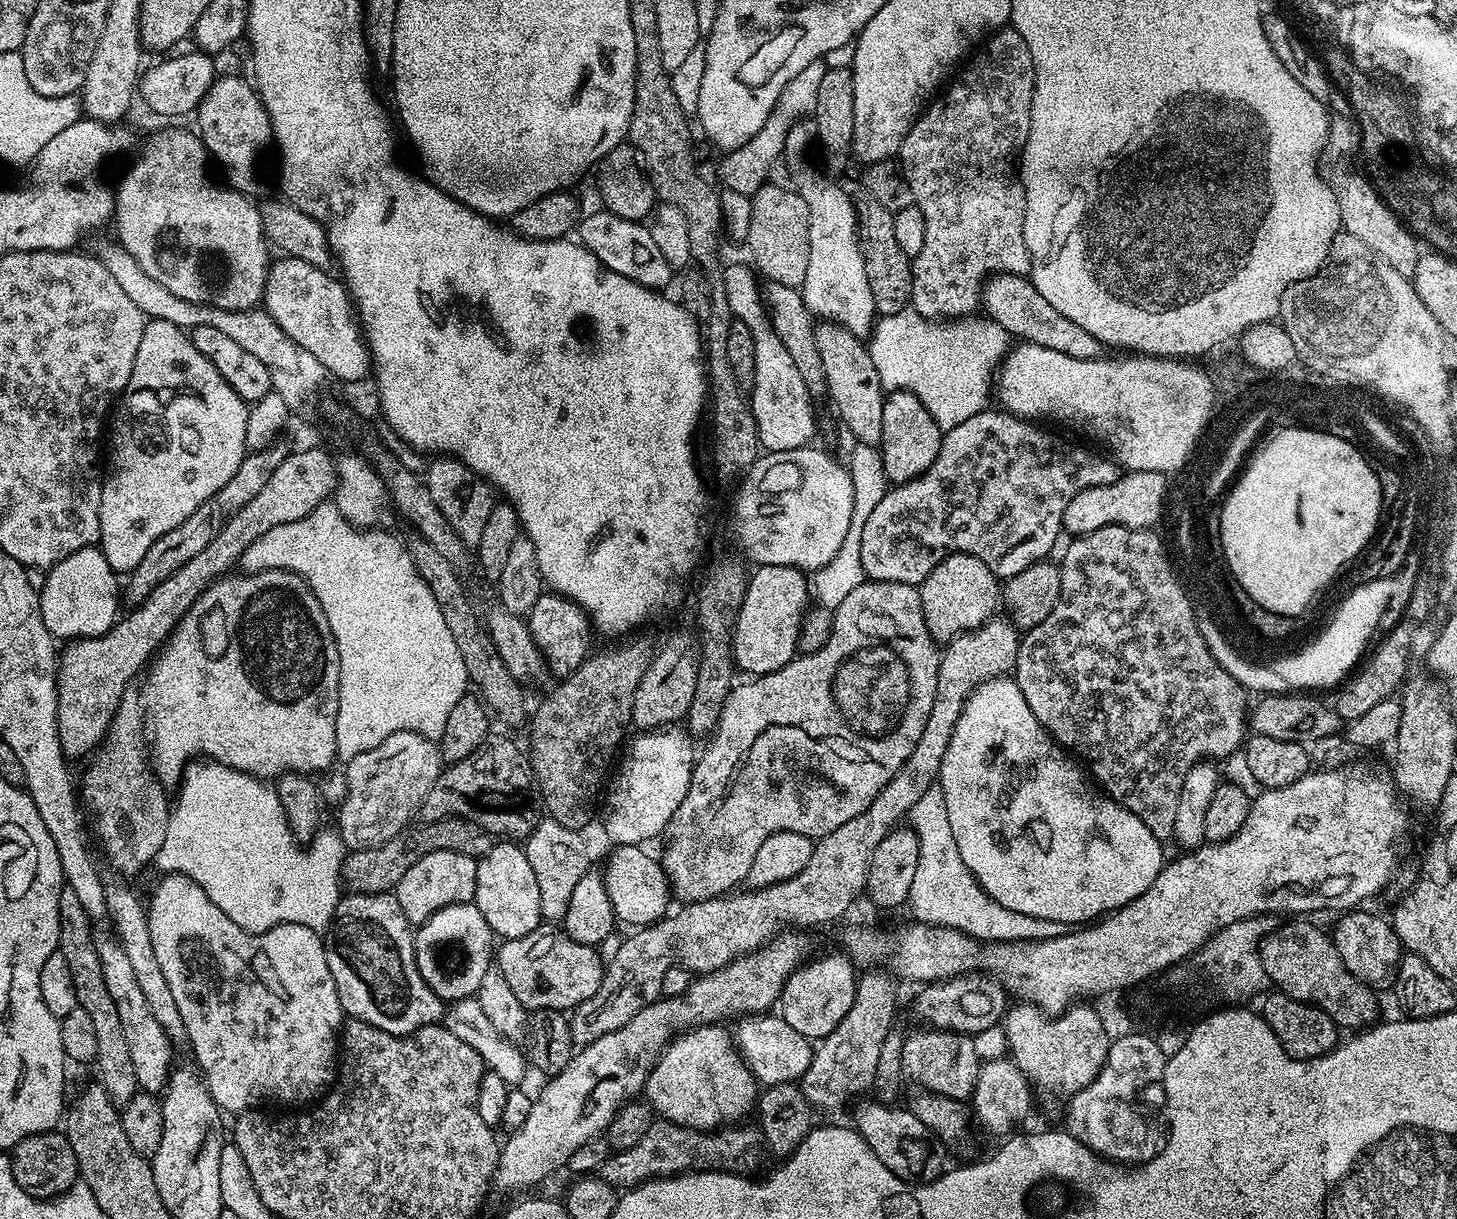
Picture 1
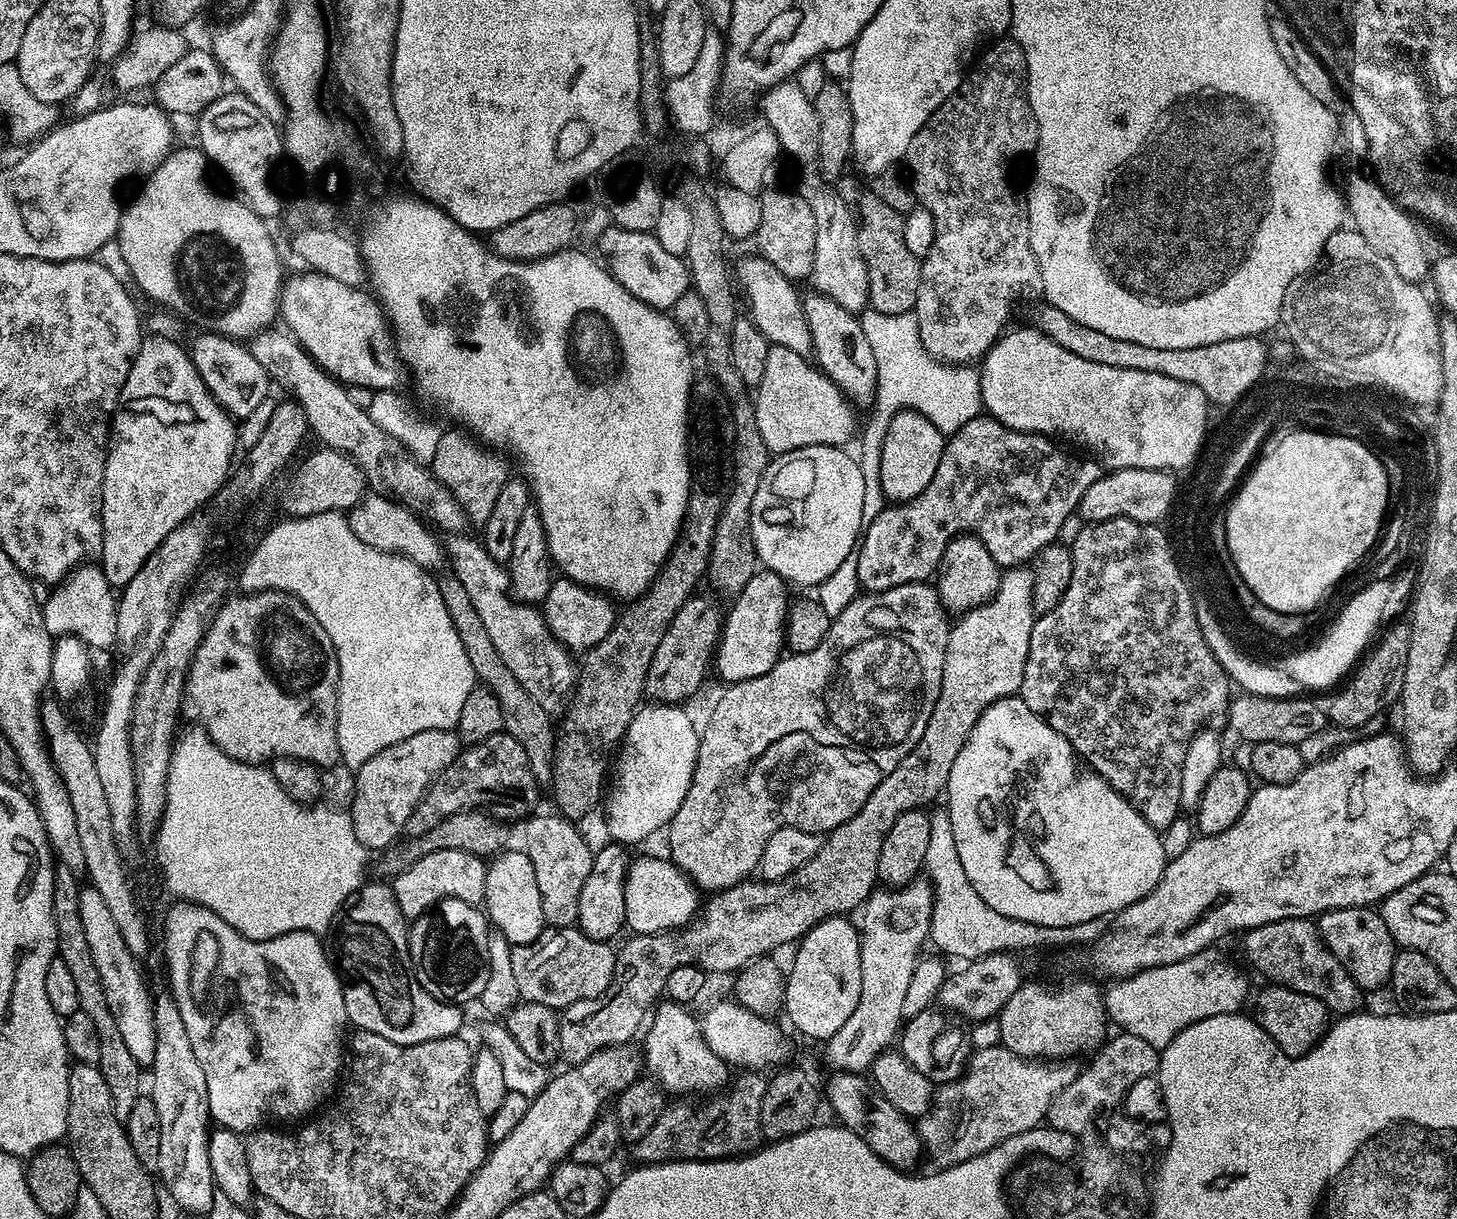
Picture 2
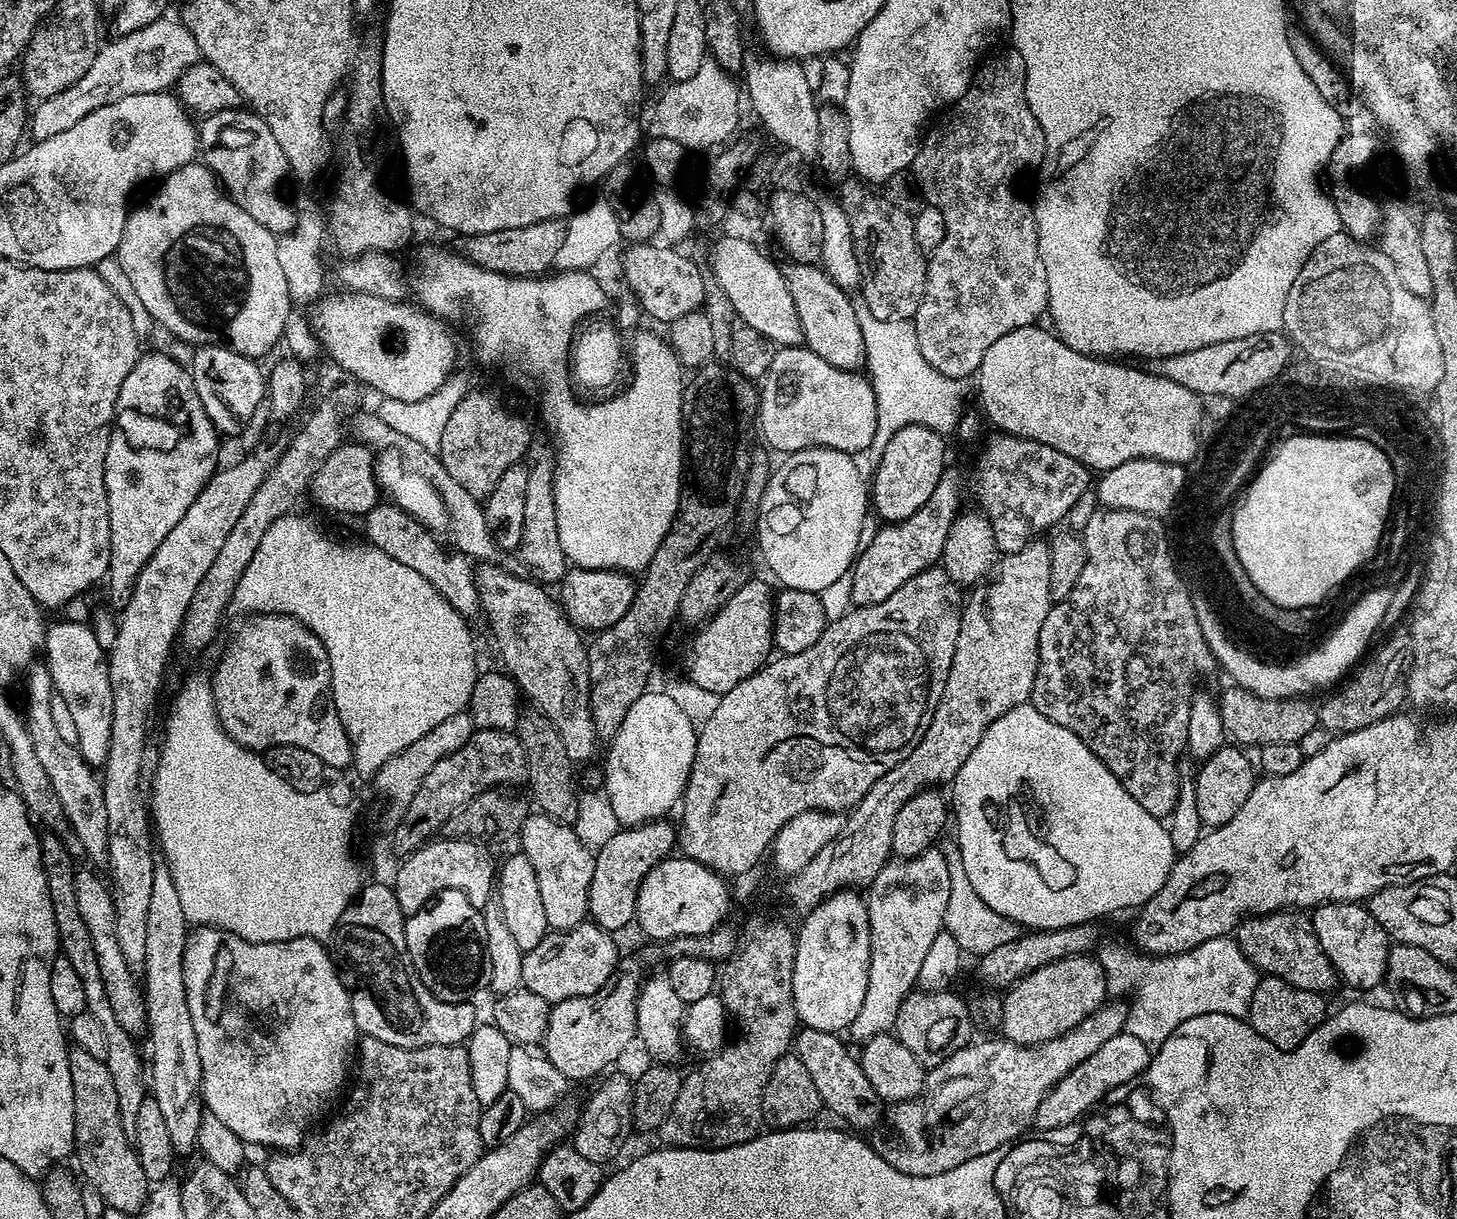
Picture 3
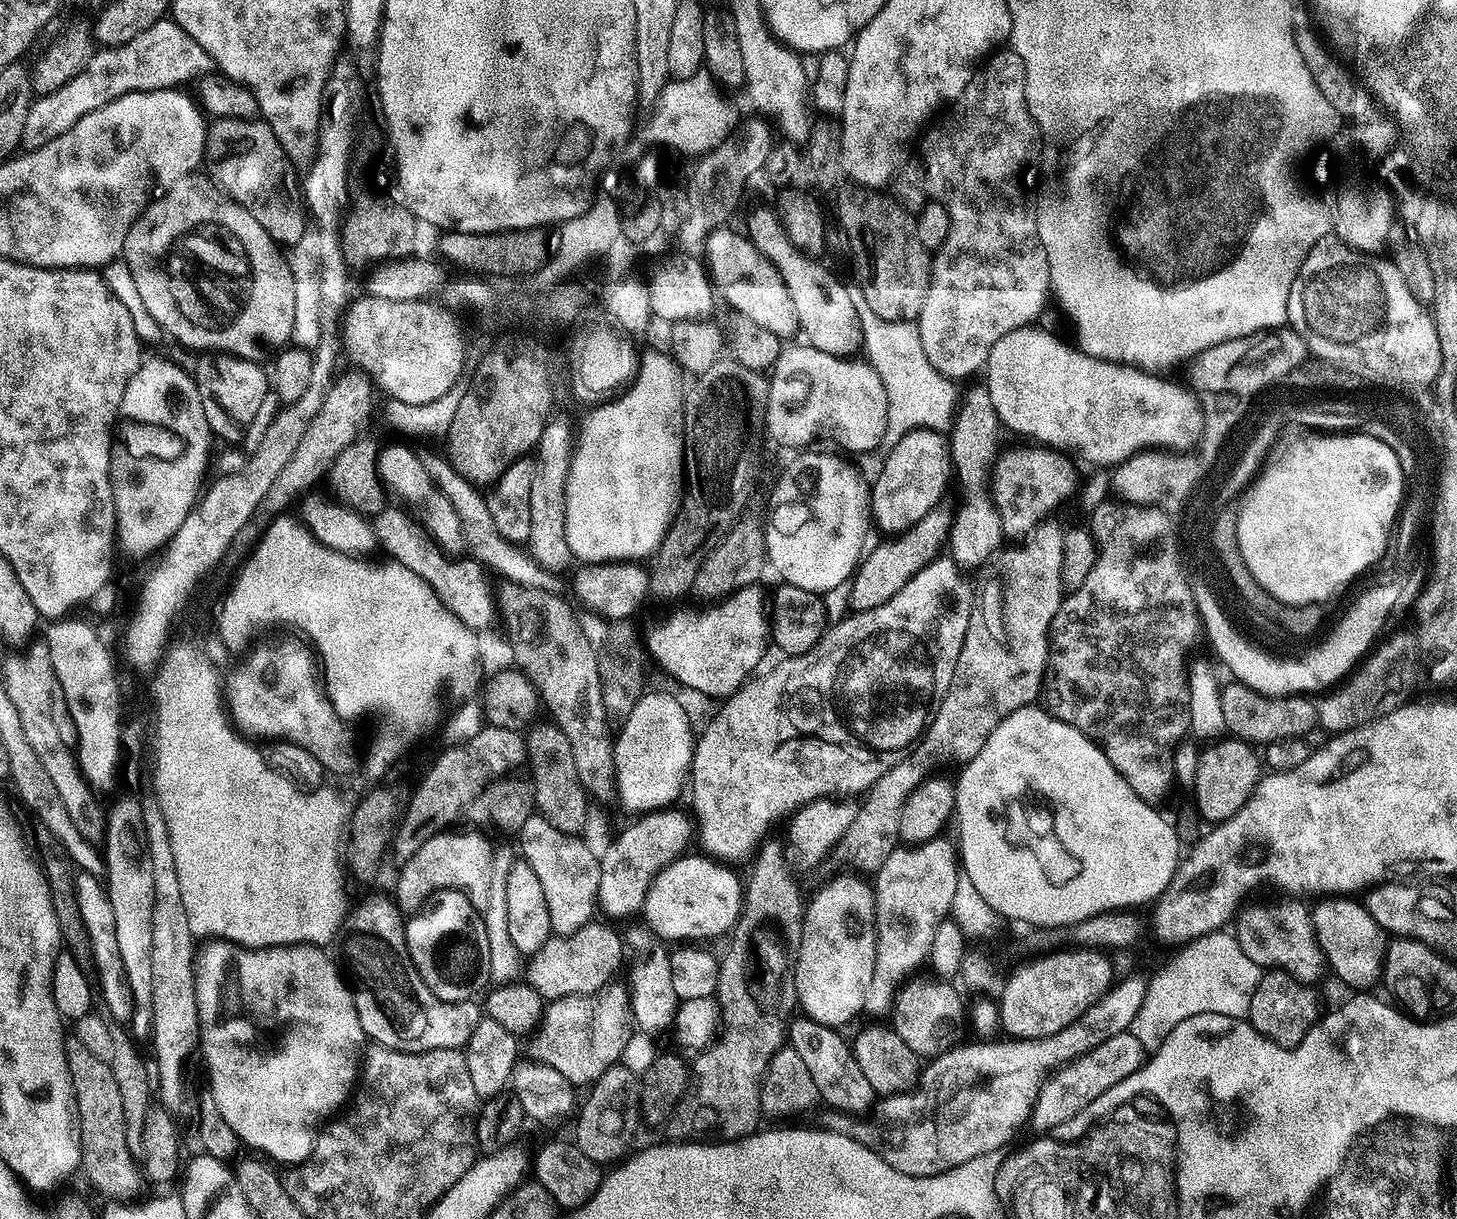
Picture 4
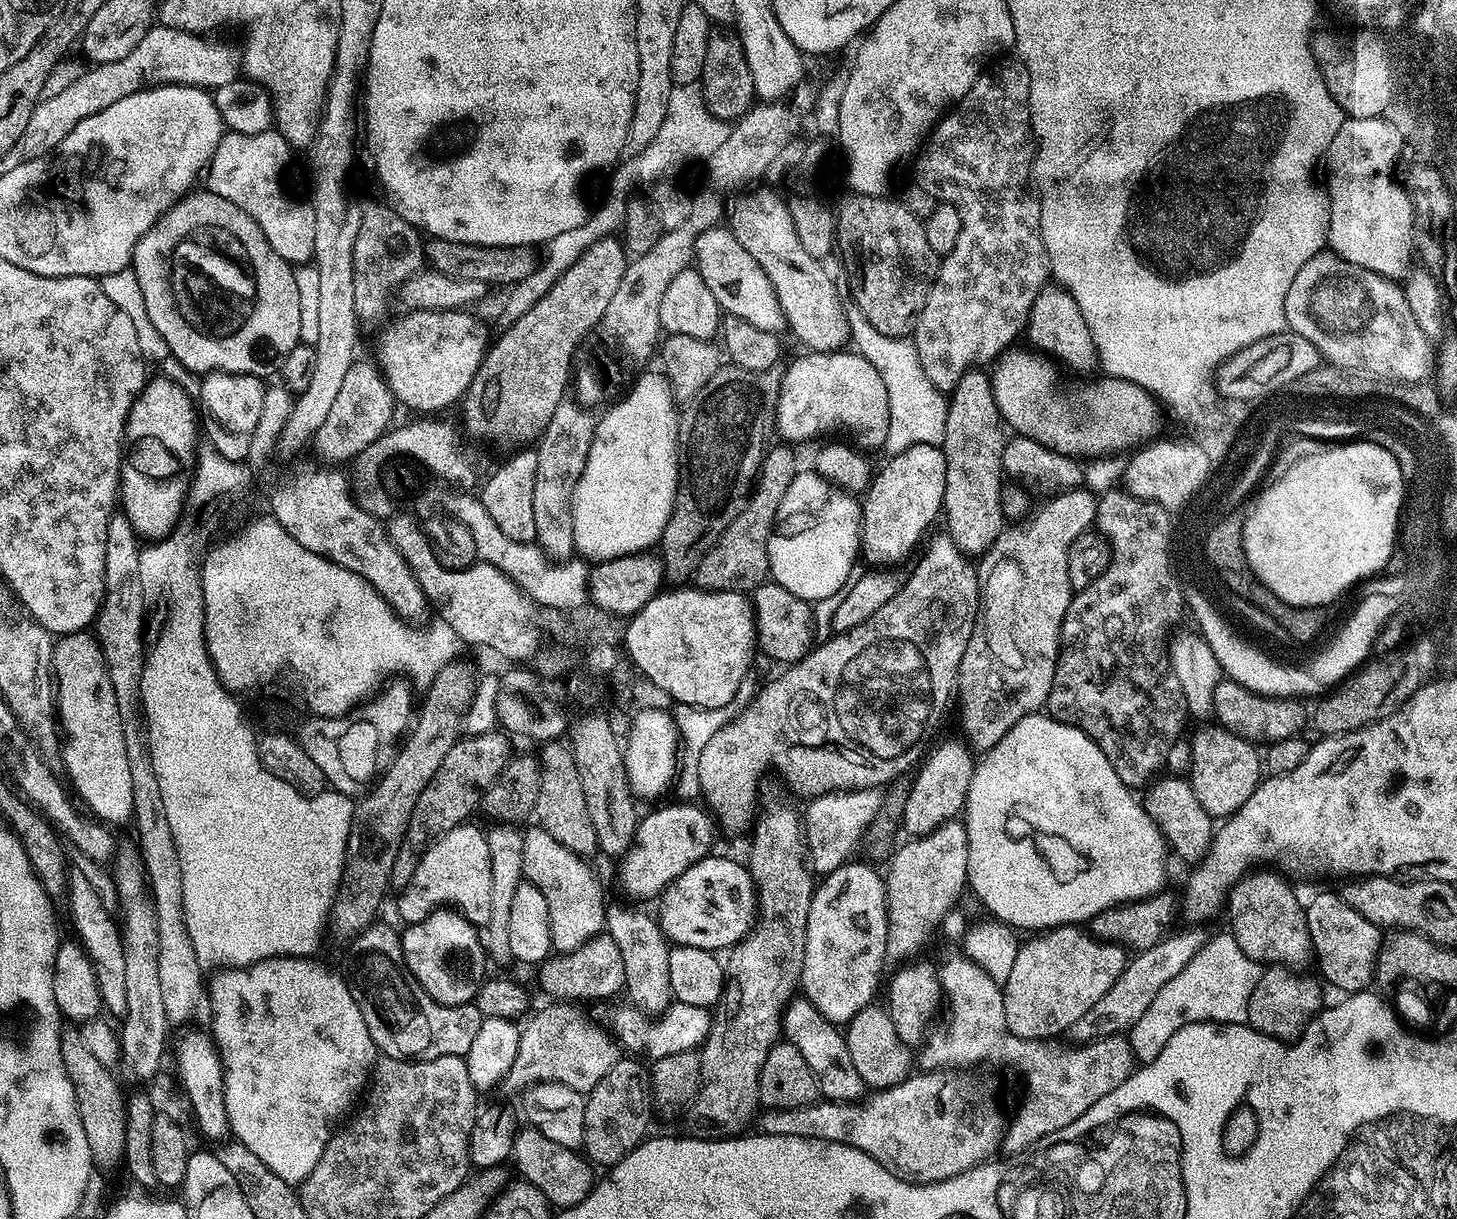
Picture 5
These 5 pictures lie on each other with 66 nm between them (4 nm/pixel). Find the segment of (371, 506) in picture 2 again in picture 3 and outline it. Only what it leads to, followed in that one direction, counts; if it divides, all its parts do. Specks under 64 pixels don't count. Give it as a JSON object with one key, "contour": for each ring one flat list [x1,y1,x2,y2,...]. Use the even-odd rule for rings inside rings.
{"contour":[[380,502,363,517,362,524,365,534,368,535,367,543,371,547,382,550,382,554,394,558,394,562,402,562,402,566,410,566,410,570,422,574,422,578,426,578,426,582,430,582,434,590,438,590,438,594,442,594,442,598,450,602,450,606,454,606,454,610,461,616,472,618,475,612,481,611,476,574,469,557,457,550,447,552,440,548,440,540,410,513,404,512,391,502]]}

